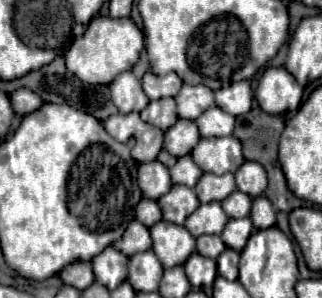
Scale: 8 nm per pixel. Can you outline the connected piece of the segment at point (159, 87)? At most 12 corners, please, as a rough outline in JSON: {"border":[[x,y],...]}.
{"border":[[146,72],[142,88],[150,100],[176,96],[182,80],[174,72]]}

